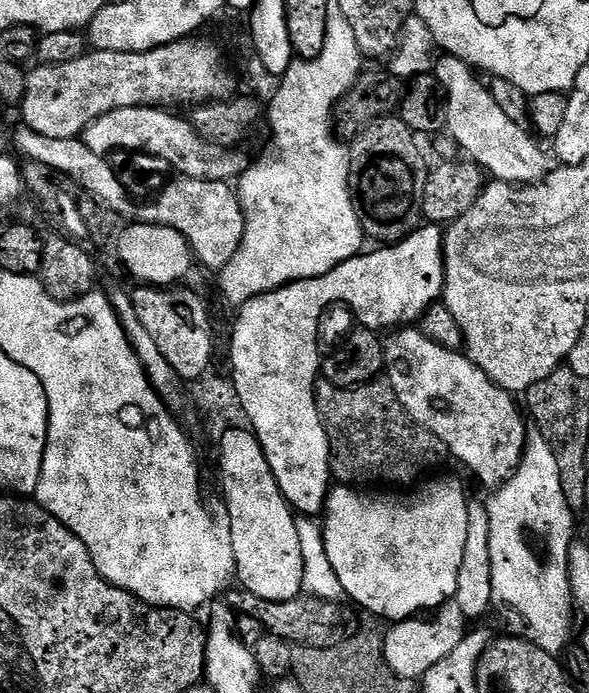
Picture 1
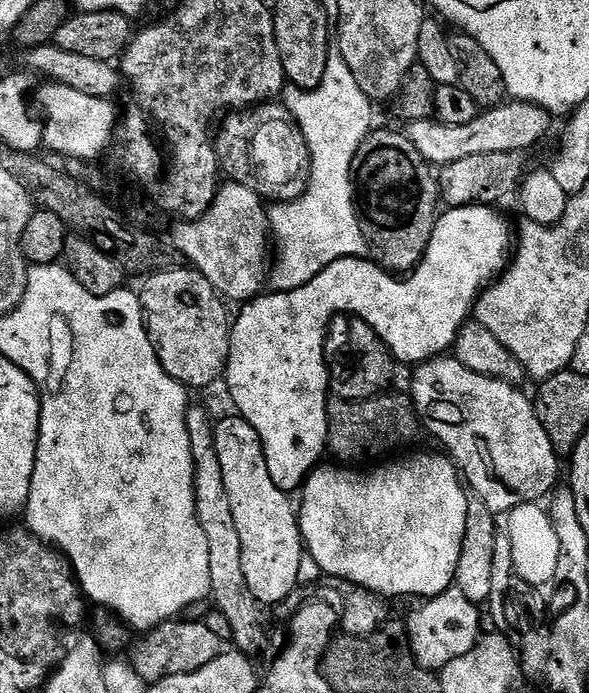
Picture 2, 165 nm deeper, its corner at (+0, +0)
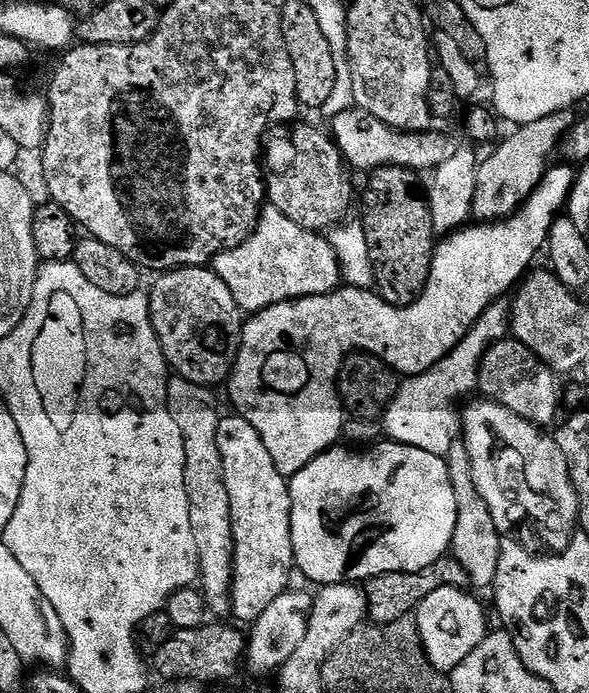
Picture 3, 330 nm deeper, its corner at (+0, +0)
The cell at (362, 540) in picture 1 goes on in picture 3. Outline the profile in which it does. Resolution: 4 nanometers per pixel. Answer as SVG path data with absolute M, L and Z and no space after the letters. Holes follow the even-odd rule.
M395 442L380 443L373 443L363 450L333 446L318 458L309 462L297 476L291 477L292 555L295 567L302 570L305 581L312 583L313 580L316 586L367 582L373 576L381 576L387 572L421 572L426 570L426 566L430 566L430 562L438 562L438 558L449 555L452 539L454 538L454 526L458 526L458 502L454 502L454 486L450 482L447 459L438 454L426 454L426 450L418 450L414 446L406 446Z

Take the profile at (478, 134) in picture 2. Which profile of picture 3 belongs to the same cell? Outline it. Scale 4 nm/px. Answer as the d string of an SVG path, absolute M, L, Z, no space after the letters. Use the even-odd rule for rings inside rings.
M358 107L347 108L342 114L331 117L330 135L333 143L349 169L371 174L377 168L398 166L421 170L435 170L444 161L446 147L436 130L427 132L399 132L397 128L386 126L374 114Z

